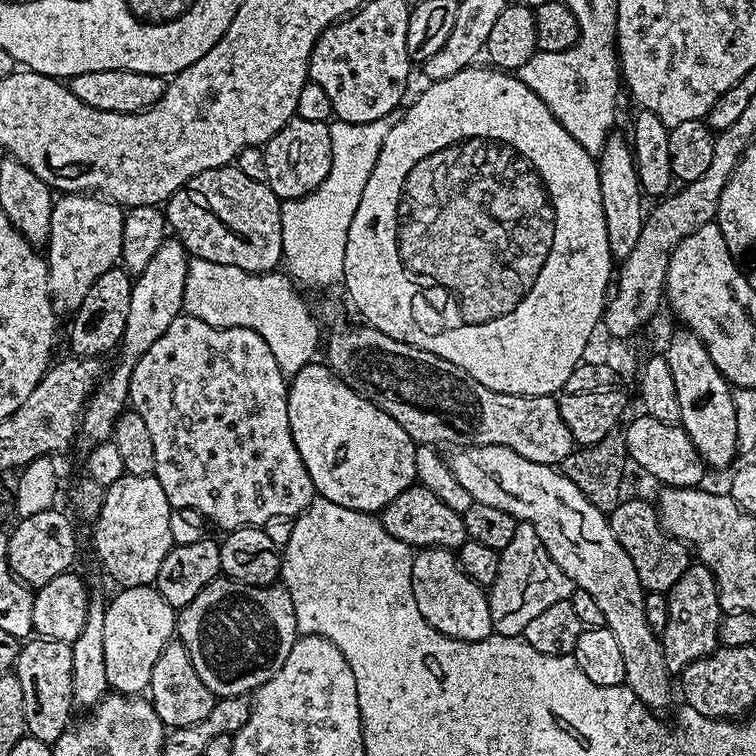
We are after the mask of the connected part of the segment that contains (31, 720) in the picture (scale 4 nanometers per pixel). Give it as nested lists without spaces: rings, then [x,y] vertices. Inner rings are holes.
[[[32,638],[21,643],[14,675],[18,682],[22,682],[22,710],[27,735],[50,746],[55,744],[74,720],[74,665],[71,644],[43,638]]]

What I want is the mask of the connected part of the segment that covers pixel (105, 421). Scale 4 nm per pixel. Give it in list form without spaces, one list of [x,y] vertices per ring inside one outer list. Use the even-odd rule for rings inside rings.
[[[167,238],[158,246],[154,258],[146,262],[146,270],[142,270],[133,279],[130,294],[130,314],[126,314],[126,330],[118,345],[120,357],[112,369],[101,375],[92,397],[84,405],[84,415],[80,417],[79,435],[88,439],[89,445],[105,443],[111,437],[116,419],[126,411],[129,403],[128,387],[132,371],[137,362],[166,334],[166,326],[174,322],[174,318],[184,312],[184,291],[186,290],[186,270],[189,254],[176,238]]]

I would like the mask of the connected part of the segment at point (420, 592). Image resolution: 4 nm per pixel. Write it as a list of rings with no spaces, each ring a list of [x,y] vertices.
[[[422,548],[412,558],[414,602],[422,610],[422,618],[434,630],[455,640],[478,642],[493,635],[488,594],[473,582],[460,565],[457,553],[447,548]]]

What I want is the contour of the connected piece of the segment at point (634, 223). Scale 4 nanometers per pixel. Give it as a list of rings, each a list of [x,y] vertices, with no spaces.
[[[617,134],[609,135],[604,148],[598,154],[600,169],[600,193],[602,194],[602,210],[606,218],[606,238],[613,257],[623,258],[634,250],[638,242],[638,234],[642,234],[642,226],[646,215],[645,201],[642,199],[636,163],[632,158],[632,145]]]

